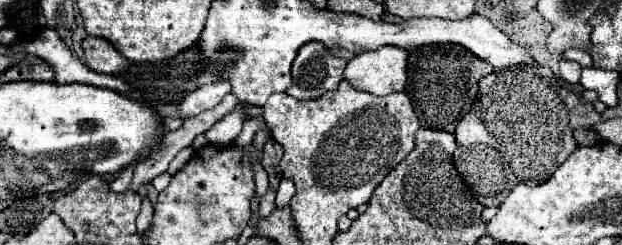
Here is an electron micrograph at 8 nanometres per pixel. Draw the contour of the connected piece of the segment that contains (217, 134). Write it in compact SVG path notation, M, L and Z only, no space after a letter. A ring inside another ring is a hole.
M235 109L233 113L225 115L223 119L217 121L217 125L213 125L205 137L211 141L211 143L229 143L229 141L235 141L235 137L241 133L243 129L243 121L245 121L245 113L243 109Z

